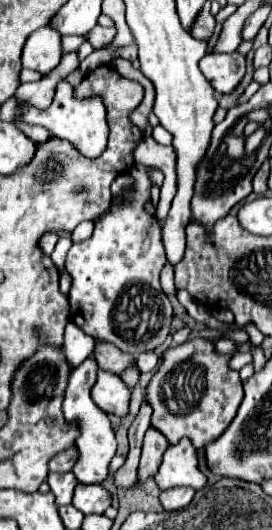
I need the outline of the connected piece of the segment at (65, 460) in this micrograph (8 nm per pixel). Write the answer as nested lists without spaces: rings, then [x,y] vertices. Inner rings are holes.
[[[68,447],[66,451],[54,455],[54,457],[50,459],[48,467],[50,467],[50,471],[54,471],[54,473],[68,473],[68,471],[74,467],[76,459],[78,459],[78,451],[72,449],[72,447]]]

